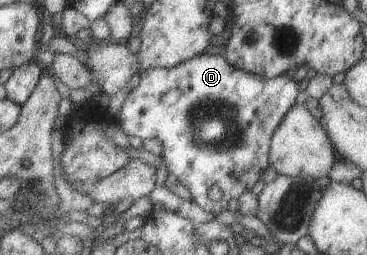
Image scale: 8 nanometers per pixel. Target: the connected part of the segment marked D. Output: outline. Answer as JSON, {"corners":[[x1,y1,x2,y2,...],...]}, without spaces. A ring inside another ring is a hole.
{"corners":[[205,53,178,64,175,68,151,68,140,75,141,82,130,91,125,106,114,116,114,121,123,126,126,135,162,140,165,166,190,191,191,200,207,212,216,215,225,212,229,202,233,198,238,201,250,191,267,168,271,134,295,102,297,81,285,73,270,79,261,78,258,74,233,66,226,56],[213,186,222,190,219,201,209,198,209,190]]}

